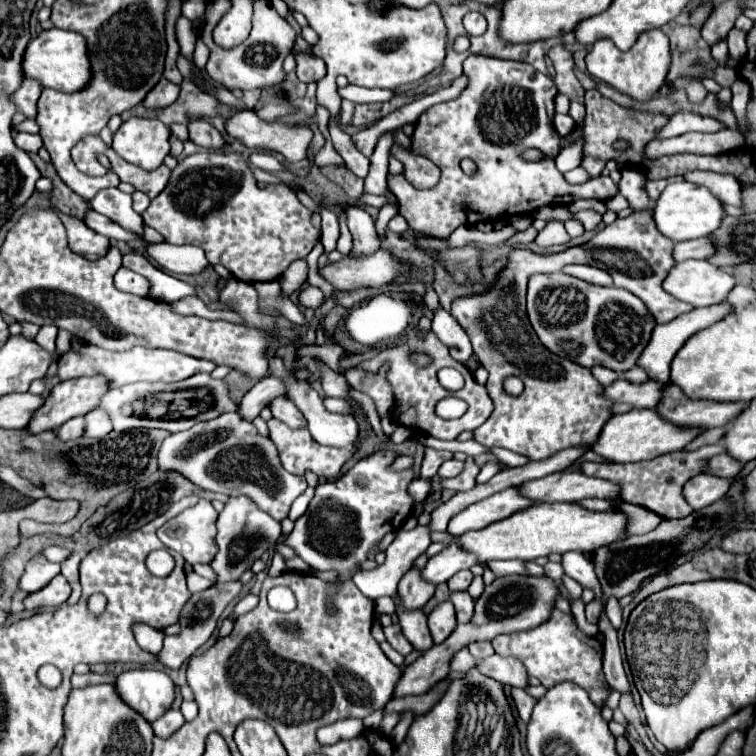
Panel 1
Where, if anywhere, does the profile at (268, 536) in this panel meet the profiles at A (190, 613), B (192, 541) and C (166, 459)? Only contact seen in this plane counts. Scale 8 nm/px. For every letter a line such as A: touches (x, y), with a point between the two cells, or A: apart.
A: touches (227, 581)
B: touches (215, 537)
C: touches (255, 504)

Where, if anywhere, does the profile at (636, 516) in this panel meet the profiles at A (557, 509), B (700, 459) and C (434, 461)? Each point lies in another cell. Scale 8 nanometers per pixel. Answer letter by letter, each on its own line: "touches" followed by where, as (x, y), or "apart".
A: touches (626, 519)
B: touches (644, 507)
C: apart

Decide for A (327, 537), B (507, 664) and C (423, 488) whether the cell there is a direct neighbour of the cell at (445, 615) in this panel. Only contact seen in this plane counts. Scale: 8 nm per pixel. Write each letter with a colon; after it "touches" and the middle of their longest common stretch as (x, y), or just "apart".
A: apart
B: apart
C: apart

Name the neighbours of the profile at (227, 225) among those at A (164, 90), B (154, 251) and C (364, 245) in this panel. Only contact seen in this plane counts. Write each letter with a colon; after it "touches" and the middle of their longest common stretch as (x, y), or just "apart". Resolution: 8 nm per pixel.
A: apart
B: touches (190, 244)
C: apart

